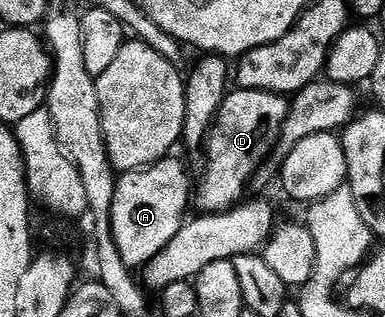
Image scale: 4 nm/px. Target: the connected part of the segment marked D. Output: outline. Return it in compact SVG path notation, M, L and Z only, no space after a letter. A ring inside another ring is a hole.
M239 88L227 92L218 112L218 118L214 120L214 127L210 130L210 140L206 143L204 154L206 170L202 173L202 182L199 185L197 182L196 185L196 205L198 201L199 207L202 208L199 210L203 214L226 213L247 196L250 180L269 157L270 151L276 147L286 122L286 116L289 114L290 101L281 93L265 93Z

